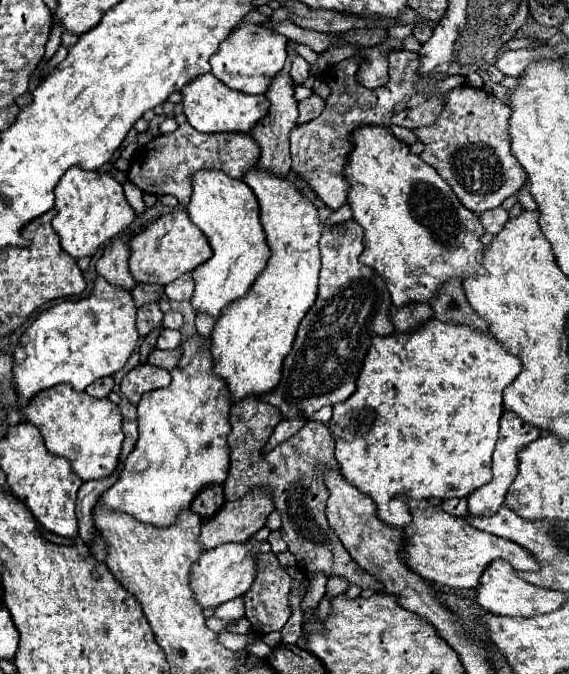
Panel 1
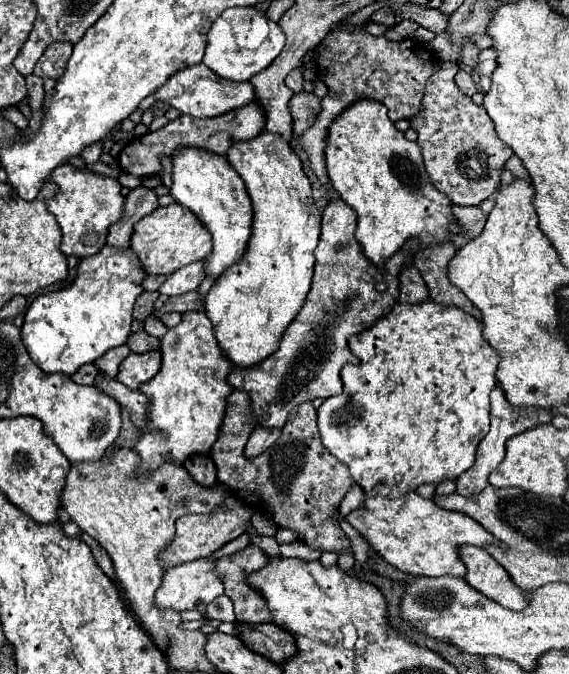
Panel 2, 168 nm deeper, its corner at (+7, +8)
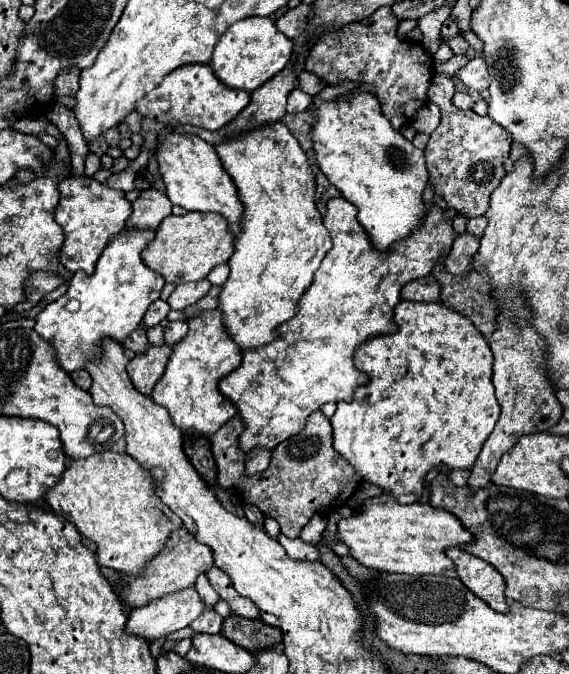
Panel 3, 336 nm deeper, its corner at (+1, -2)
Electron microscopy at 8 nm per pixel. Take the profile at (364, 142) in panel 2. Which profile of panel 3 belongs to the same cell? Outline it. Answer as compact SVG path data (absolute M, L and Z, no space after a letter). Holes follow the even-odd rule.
M352 93L334 101L322 101L314 95L310 109L314 109L316 117L310 139L320 171L342 193L342 197L358 209L358 221L370 235L370 241L376 245L376 249L386 251L386 247L396 239L410 235L410 231L418 227L426 215L426 205L422 201L422 191L428 183L424 153L416 149L408 139L404 139L396 129L392 129L390 121L382 115L380 101L374 99L372 93Z

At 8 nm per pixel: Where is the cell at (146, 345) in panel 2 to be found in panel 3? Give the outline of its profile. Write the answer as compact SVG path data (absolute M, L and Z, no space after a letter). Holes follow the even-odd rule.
M140 325L136 331L132 331L132 335L128 335L128 339L124 339L124 347L132 349L134 353L144 353L148 349L146 329Z

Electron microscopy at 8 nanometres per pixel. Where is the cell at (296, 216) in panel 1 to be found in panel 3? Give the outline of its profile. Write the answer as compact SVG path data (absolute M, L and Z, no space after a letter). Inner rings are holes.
M282 121L262 125L252 131L238 133L224 143L214 145L222 167L238 187L238 199L242 201L244 213L240 221L240 233L234 239L234 255L230 257L230 275L222 285L220 307L224 313L224 325L240 349L260 347L276 337L276 327L296 315L296 303L302 293L310 287L320 261L332 247L330 235L322 225L322 217L314 203L314 177L310 163L300 149L296 137L284 127Z

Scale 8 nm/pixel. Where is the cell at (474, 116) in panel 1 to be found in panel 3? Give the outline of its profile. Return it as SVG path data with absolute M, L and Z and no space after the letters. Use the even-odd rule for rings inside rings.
M434 75L428 87L428 99L440 107L442 121L430 135L430 141L424 149L426 165L430 173L430 183L436 187L436 193L446 199L446 203L462 211L466 217L480 217L488 211L490 193L498 187L506 175L502 159L508 157L512 137L494 123L488 115L480 117L474 111L462 111L452 105L454 81L448 75Z

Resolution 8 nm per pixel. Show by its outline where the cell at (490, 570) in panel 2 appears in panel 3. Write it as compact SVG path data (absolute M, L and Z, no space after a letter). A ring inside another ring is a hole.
M450 547L444 551L456 567L458 579L472 589L484 603L488 603L498 613L508 613L506 597L504 597L504 579L502 575L486 561L480 561L478 557L462 551L460 547Z

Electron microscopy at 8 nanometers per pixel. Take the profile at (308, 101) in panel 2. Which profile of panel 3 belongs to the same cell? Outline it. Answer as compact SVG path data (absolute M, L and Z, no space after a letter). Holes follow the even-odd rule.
M306 109L306 111L302 111L302 113L284 115L282 123L284 123L284 125L288 125L290 133L298 139L298 143L300 143L300 147L302 147L304 151L312 149L312 141L310 141L310 127L314 125L314 117L312 117L312 113L310 113L308 109Z

